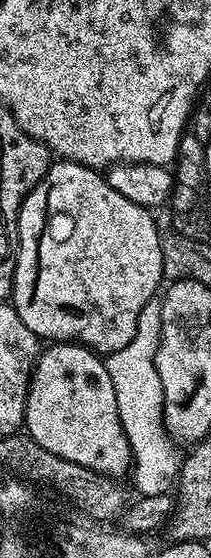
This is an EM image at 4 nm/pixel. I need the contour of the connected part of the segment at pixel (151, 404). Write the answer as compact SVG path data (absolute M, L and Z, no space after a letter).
M158 296L151 297L149 303L141 307L141 315L137 318L137 331L133 339L129 339L129 343L125 343L125 347L121 347L119 351L113 351L104 358L106 371L113 382L113 395L117 395L117 415L121 415L121 427L125 431L125 439L131 448L129 477L130 480L135 480L134 492L144 497L171 493L176 488L181 468L181 453L175 450L178 449L176 442L171 440L163 422L163 388L155 366L155 356L161 335L162 306L162 300Z

